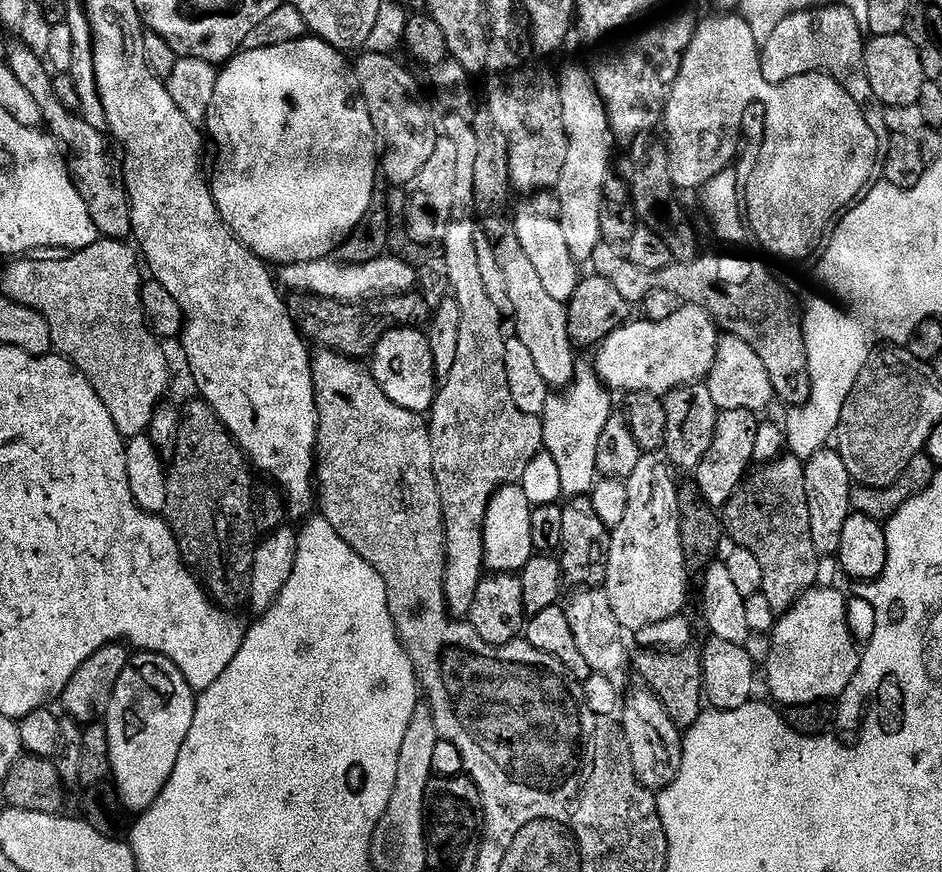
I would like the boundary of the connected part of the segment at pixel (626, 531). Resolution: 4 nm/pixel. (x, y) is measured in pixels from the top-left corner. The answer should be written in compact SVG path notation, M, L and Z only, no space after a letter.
M641 455L634 474L630 474L630 478L626 481L628 486L626 515L617 528L611 529L608 573L602 588L608 593L610 610L614 610L614 618L618 618L620 625L632 634L641 632L643 628L654 626L655 623L660 623L671 616L679 616L685 611L684 599L688 596L690 575L684 564L682 543L679 538L678 484L672 481L671 474L673 475L669 465L659 455Z

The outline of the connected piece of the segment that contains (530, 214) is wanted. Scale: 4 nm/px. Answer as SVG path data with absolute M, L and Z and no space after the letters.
M540 194L529 200L532 201L522 205L516 212L514 234L518 238L522 250L526 250L526 258L530 258L530 263L534 266L534 271L538 274L542 287L550 293L550 298L554 298L554 302L567 305L568 301L572 299L574 290L580 284L582 272L576 269L579 268L578 262L573 259L570 250L566 247L566 238L562 235L558 212L553 207L553 197L548 194Z

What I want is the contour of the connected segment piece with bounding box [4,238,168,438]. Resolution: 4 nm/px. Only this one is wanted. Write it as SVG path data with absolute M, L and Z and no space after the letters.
M101 238L62 261L16 258L9 264L12 265L4 272L4 292L8 295L5 297L11 303L32 308L46 318L53 349L92 383L98 398L102 398L106 410L110 410L110 418L114 418L114 426L118 426L121 436L145 435L157 408L167 397L164 395L168 392L168 356L160 349L161 341L152 335L144 318L140 297L142 260L137 249L122 240Z

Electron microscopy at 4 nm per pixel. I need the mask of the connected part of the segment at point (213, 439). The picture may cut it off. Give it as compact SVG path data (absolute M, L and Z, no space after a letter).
M199 398L193 400L193 404L183 405L182 408L178 450L167 469L166 506L162 516L176 535L181 558L197 577L202 578L204 590L213 605L225 610L236 610L232 608L245 607L248 604L248 587L252 581L252 567L256 561L258 533L252 521L253 473L250 471L248 457L222 426L214 410Z

